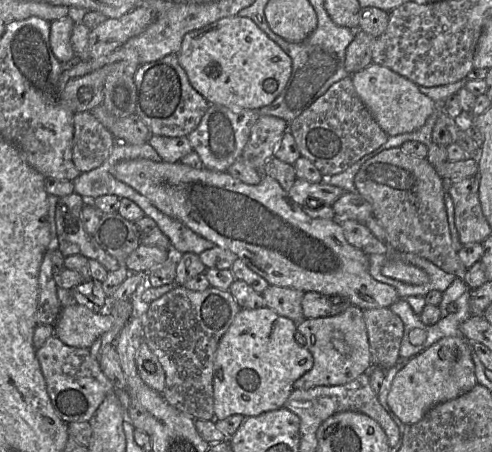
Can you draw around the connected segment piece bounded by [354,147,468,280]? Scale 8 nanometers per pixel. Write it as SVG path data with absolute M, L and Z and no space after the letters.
M400 147L383 150L368 159L354 178L356 191L373 207L373 216L386 232L386 244L392 251L412 253L429 260L446 273L464 280L467 268L454 250L445 206L446 182L438 176L435 168L426 158L404 153Z

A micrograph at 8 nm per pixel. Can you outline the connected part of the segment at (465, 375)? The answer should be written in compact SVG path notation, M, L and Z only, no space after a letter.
M463 336L445 337L412 357L395 375L387 403L404 424L412 425L434 406L471 391L476 384L471 344Z

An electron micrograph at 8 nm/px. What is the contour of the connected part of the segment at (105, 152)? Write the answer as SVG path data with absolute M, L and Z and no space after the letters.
M90 111L76 112L73 125L74 165L81 173L99 167L108 159L115 144L113 134Z

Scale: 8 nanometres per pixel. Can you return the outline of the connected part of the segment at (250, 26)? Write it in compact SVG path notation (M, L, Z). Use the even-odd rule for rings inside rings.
M230 16L185 34L178 56L192 87L209 104L258 110L271 104L285 88L292 60L256 23Z

